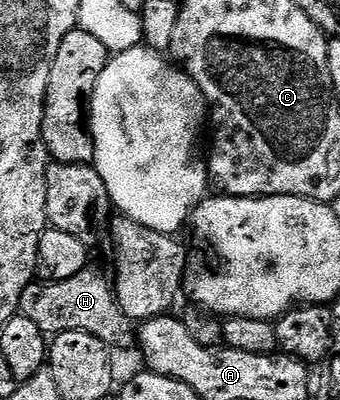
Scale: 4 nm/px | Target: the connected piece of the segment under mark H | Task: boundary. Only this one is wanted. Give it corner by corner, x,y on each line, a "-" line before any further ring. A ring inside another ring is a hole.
88,267
77,271
73,279
60,281
45,281
36,279
32,281
19,300
19,313
24,317
33,319
37,327
48,335
64,333
65,331
85,331
97,339
101,339
112,350
127,349
136,344
136,326
121,311
119,301
115,298
115,286
112,278
107,277
99,269

